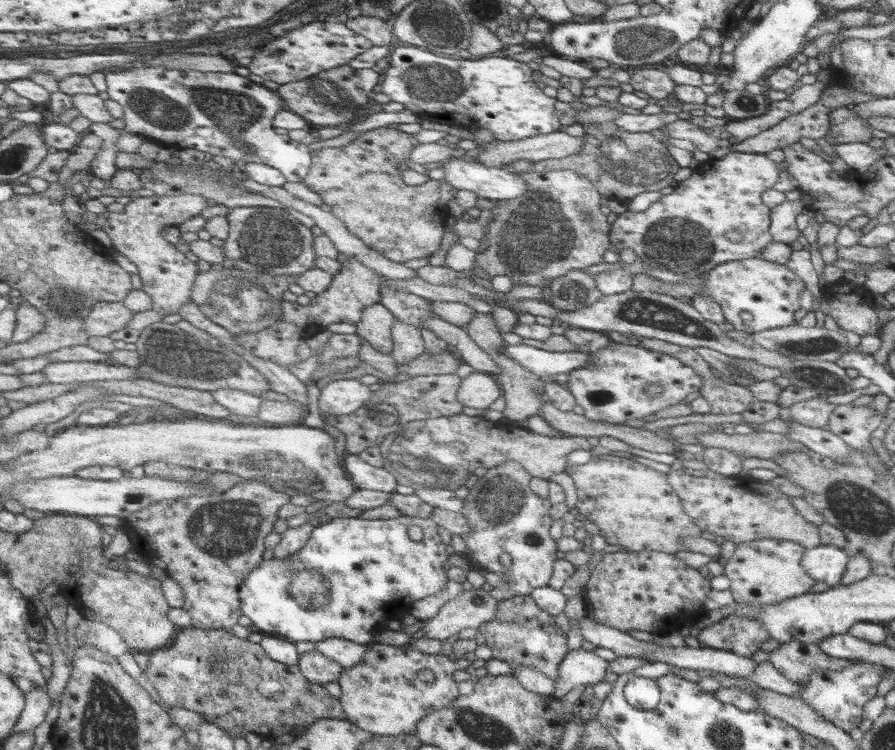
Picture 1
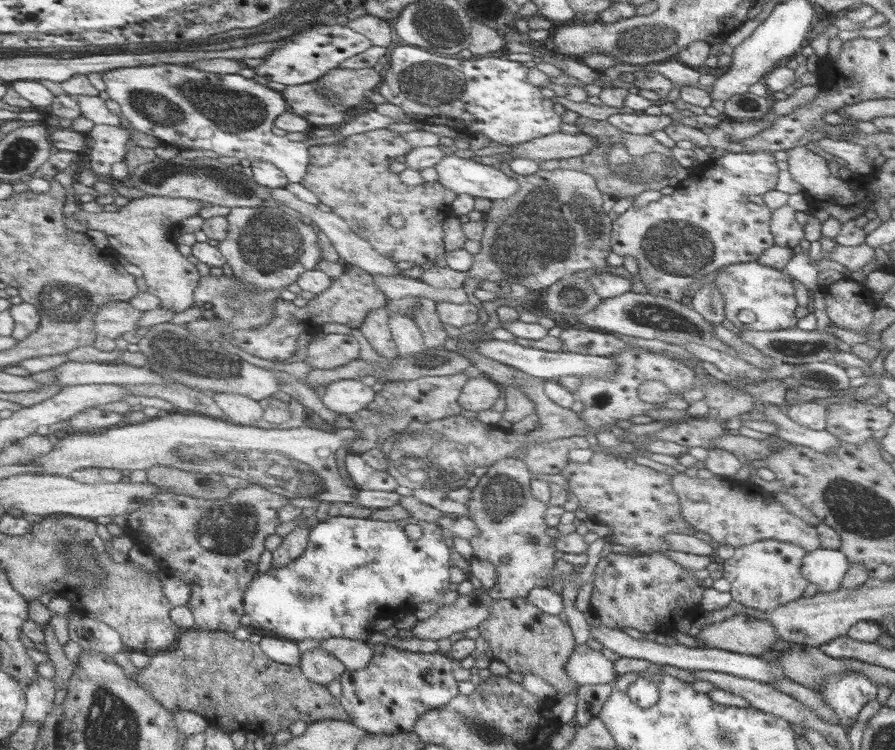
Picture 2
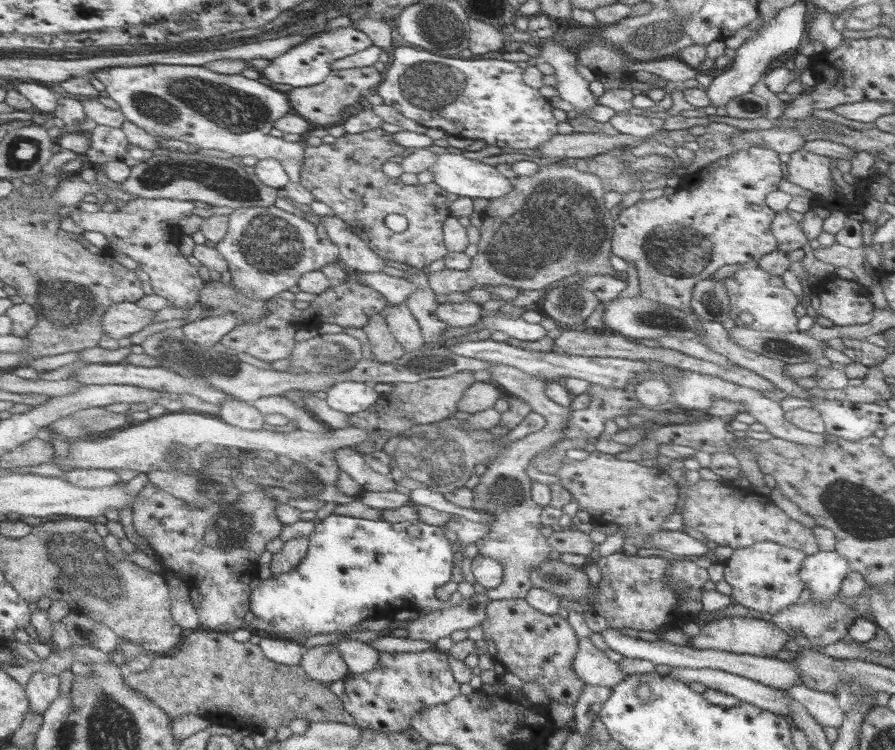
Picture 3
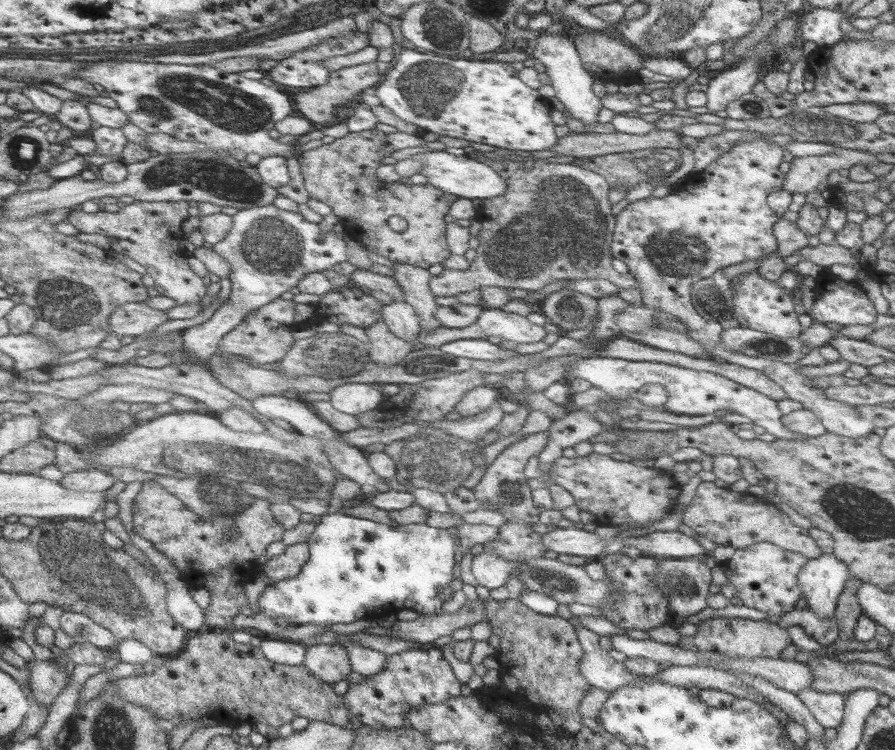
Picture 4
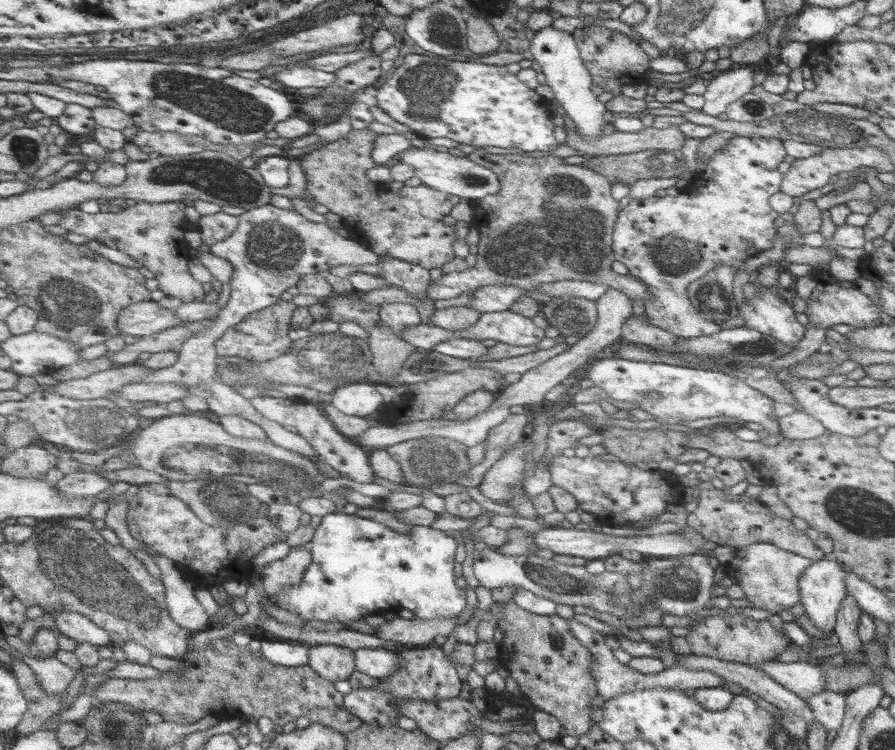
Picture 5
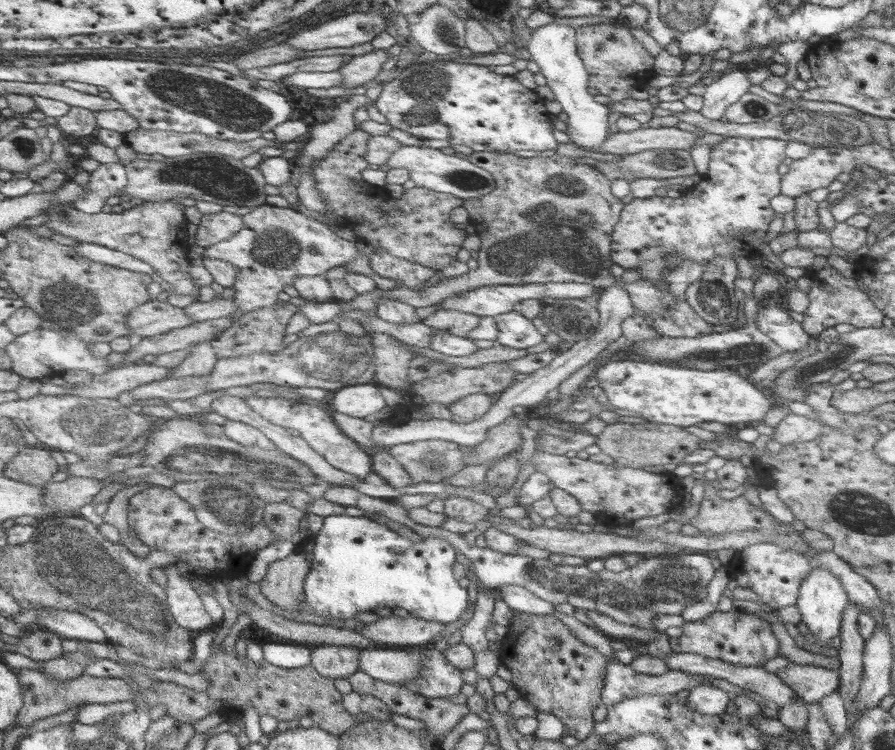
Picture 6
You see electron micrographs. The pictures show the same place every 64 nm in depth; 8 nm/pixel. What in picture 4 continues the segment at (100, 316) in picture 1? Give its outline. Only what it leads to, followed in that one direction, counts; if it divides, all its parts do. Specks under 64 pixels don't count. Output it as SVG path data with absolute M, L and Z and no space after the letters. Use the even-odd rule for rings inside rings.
M143 301L118 308L112 316L111 326L120 339L126 336L135 338L154 331L166 322L169 322L166 311L155 310Z

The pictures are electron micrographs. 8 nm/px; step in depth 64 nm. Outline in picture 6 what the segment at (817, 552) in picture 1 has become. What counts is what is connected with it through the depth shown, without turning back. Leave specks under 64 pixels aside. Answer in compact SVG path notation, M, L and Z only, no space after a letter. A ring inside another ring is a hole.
M813 568L804 582L801 583L800 598L796 606L801 612L801 622L806 624L810 634L818 642L828 644L832 638L839 637L841 634L842 616L848 603L849 593L845 591L845 586L838 580L838 576L826 568Z

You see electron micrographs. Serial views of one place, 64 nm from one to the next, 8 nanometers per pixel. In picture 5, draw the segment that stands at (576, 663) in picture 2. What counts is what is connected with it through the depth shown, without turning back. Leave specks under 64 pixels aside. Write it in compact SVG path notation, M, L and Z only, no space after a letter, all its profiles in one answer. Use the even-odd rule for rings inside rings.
M567 619L570 628L579 641L591 653L593 653L592 671L594 680L597 681L598 692L600 696L604 696L604 701L612 700L616 696L624 694L624 692L636 692L638 690L651 690L652 688L678 688L678 690L688 690L688 688L703 689L724 687L728 681L725 677L716 676L710 670L692 670L692 668L684 668L684 666L673 666L659 672L658 674L646 674L638 672L637 669L630 668L630 665L623 664L622 660L618 660L618 656L614 656L614 648L610 648L610 640L606 640L606 634L594 631L590 627L579 623L575 619Z

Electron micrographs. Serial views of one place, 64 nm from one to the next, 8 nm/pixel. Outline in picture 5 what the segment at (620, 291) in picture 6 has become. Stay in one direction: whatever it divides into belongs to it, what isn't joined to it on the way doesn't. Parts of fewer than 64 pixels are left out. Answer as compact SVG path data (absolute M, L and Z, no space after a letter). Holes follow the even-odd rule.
M609 290L597 301L597 324L596 327L587 335L578 339L566 351L554 356L550 360L528 370L516 384L507 385L496 397L496 402L481 412L480 415L474 416L470 420L448 420L444 418L419 420L411 423L398 422L395 426L373 425L368 428L364 434L360 434L358 438L354 438L353 442L360 446L373 451L376 449L386 449L388 446L394 446L398 442L406 442L406 440L414 440L414 438L427 438L428 436L440 436L442 438L450 438L461 442L464 446L471 447L484 442L488 433L494 427L504 422L508 417L511 406L535 405L540 407L545 395L560 385L562 381L567 379L572 373L580 371L591 360L606 354L607 351L614 346L621 338L623 325L631 318L632 314L637 311L637 306L626 297L620 290Z

